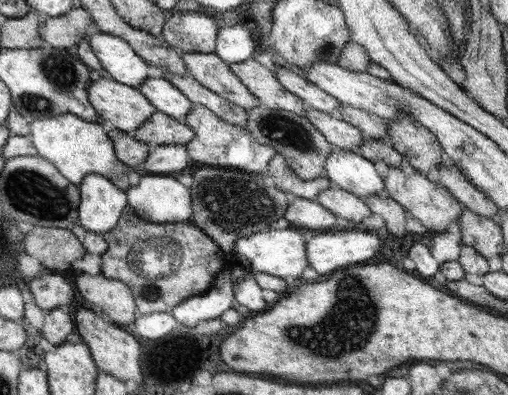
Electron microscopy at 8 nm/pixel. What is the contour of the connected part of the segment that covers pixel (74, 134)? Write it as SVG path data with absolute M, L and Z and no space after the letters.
M66 113L47 119L34 119L29 123L29 127L31 141L37 154L55 165L69 181L79 185L86 175L98 173L108 177L115 185L124 190L130 188L130 180L128 180L130 166L124 164L116 155L113 139L100 121L87 121L82 117Z

